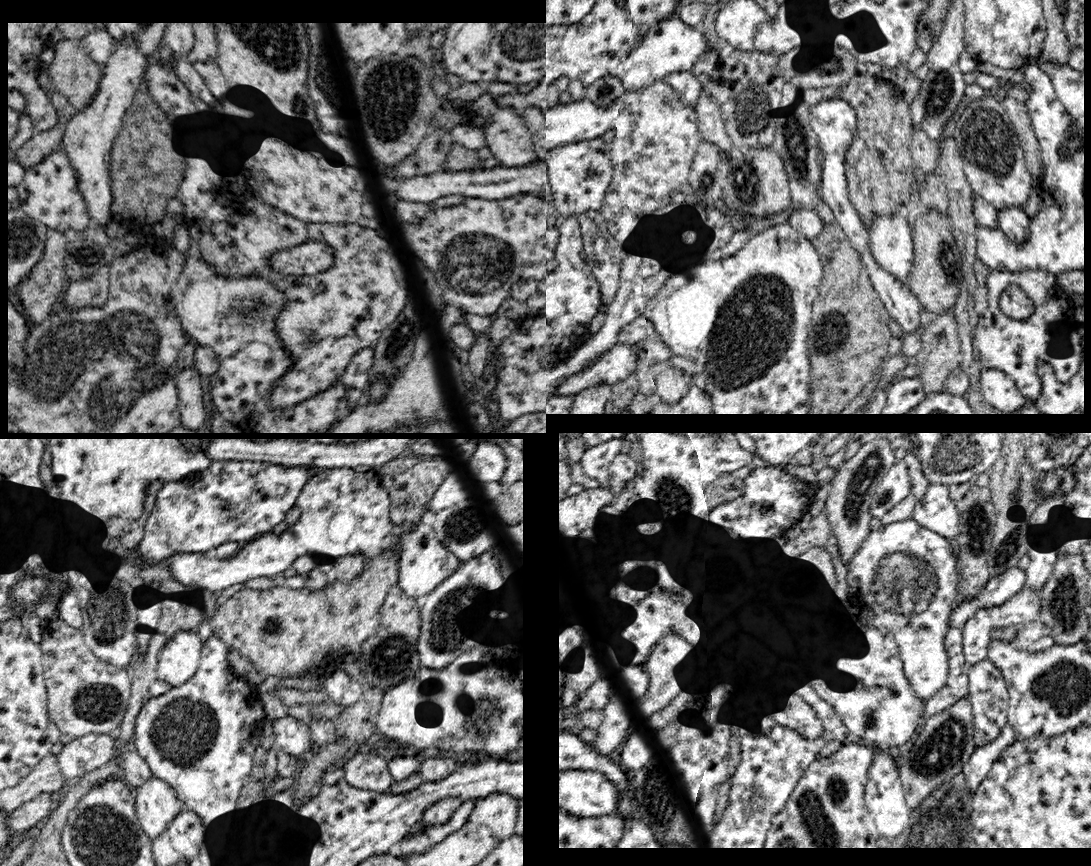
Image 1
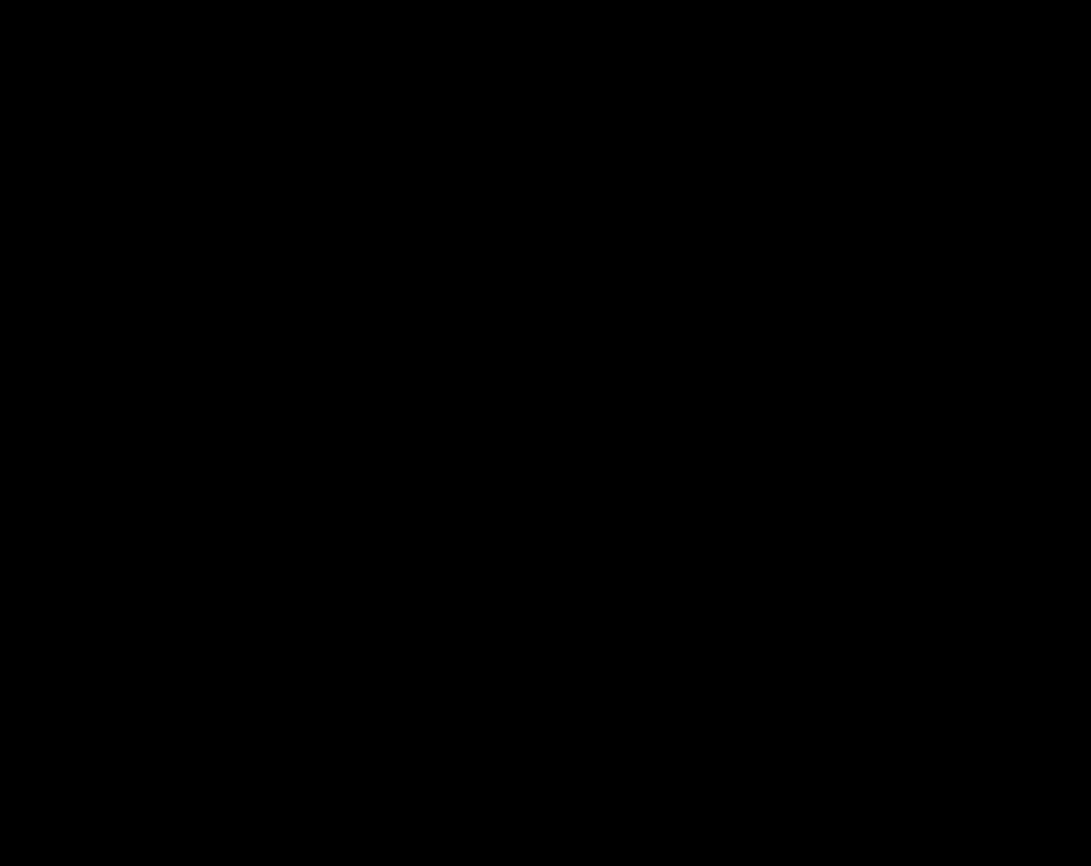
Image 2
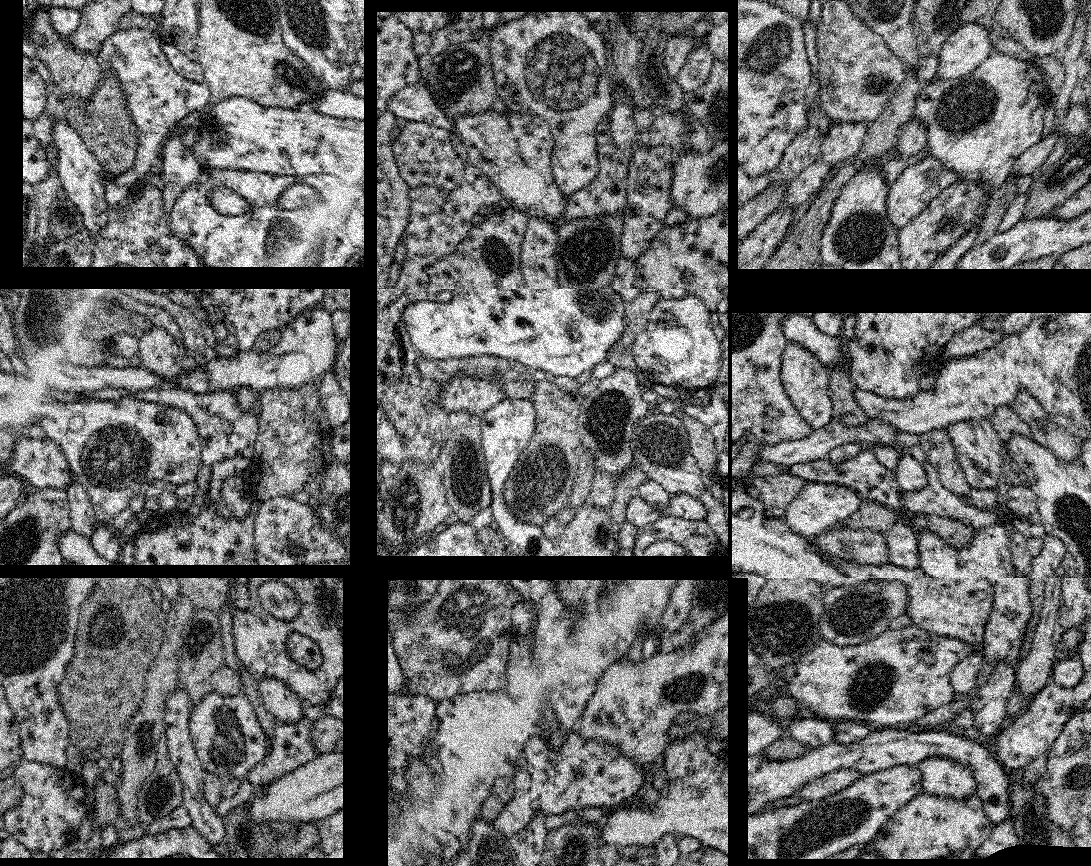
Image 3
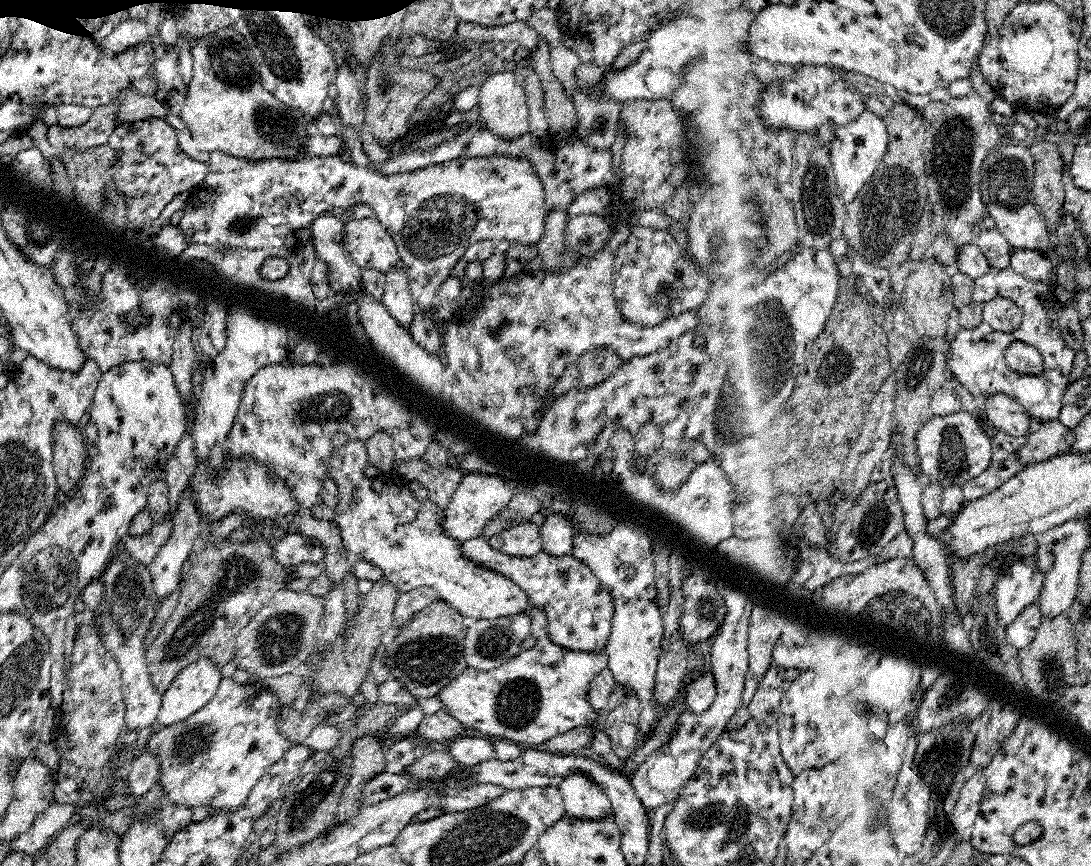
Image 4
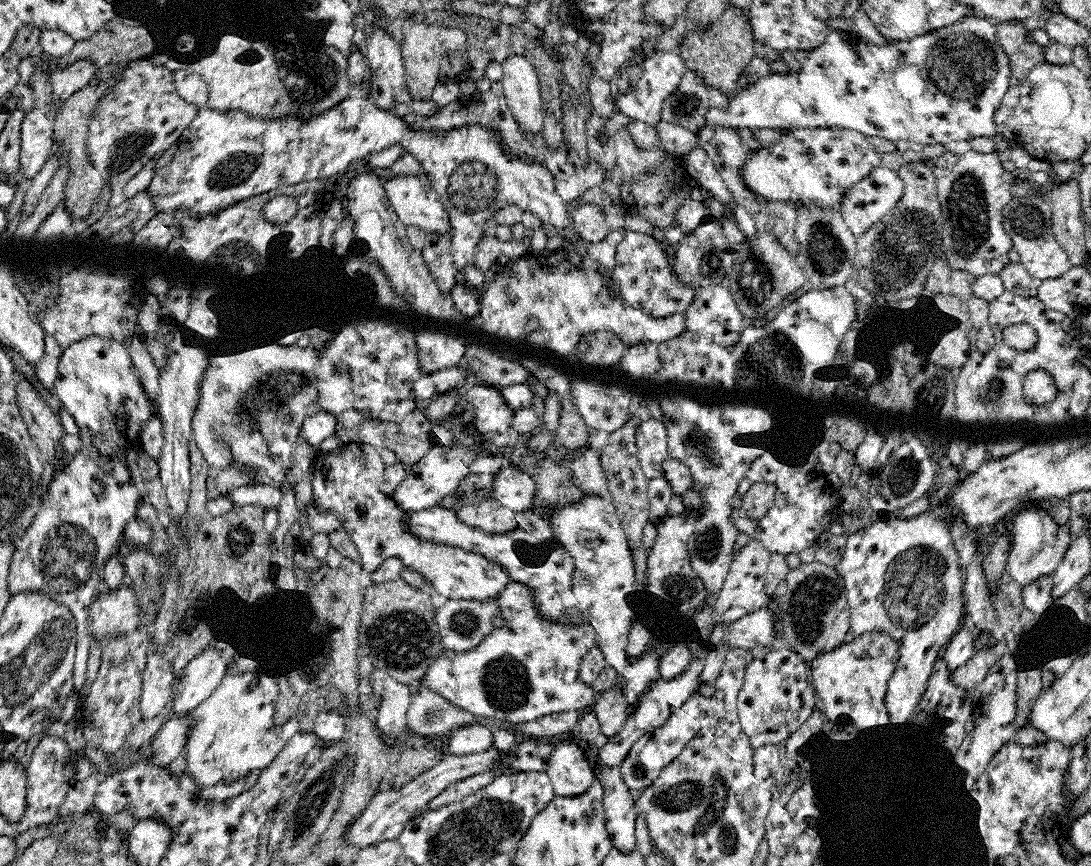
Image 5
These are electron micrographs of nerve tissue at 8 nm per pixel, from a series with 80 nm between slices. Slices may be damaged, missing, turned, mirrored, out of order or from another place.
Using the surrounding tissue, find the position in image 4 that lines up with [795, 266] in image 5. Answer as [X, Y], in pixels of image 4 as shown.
[791, 226]

